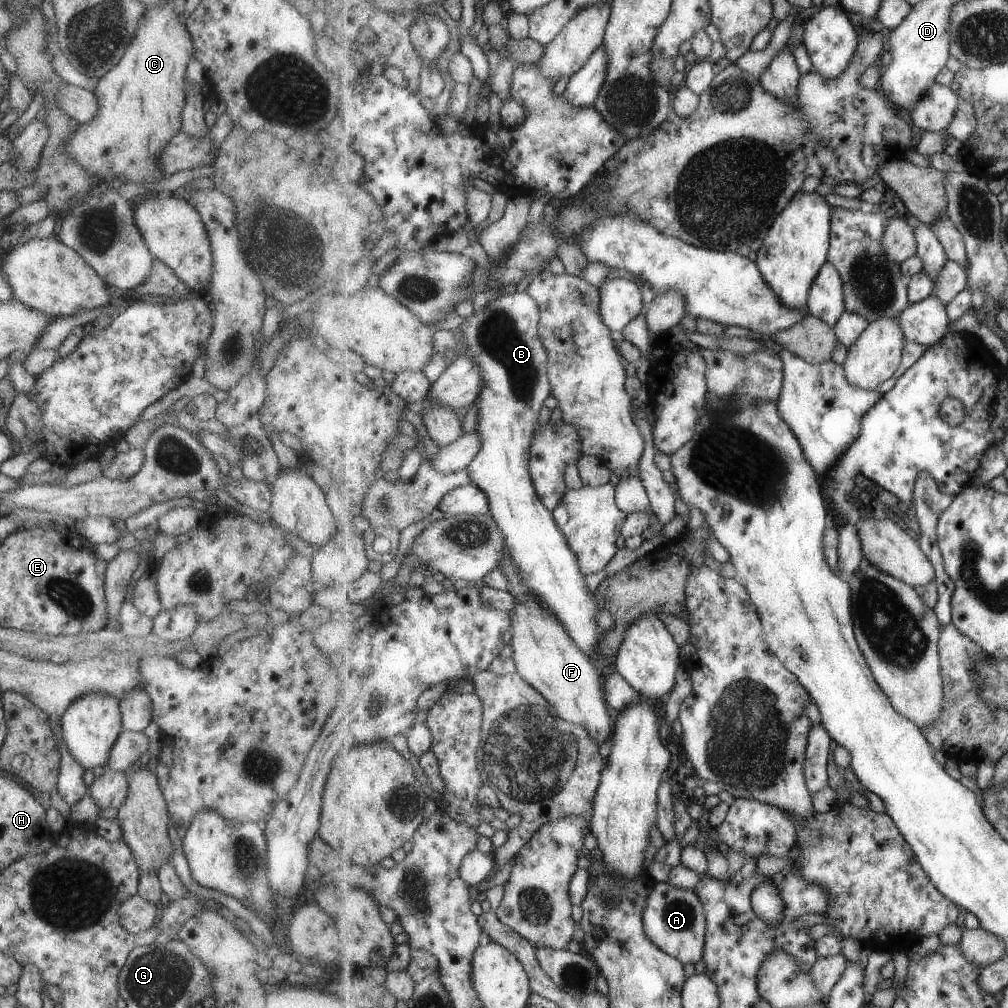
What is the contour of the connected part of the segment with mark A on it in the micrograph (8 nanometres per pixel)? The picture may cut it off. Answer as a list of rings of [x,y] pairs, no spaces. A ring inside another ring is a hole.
[[[668,880],[657,882],[649,894],[643,922],[651,942],[667,954],[678,958],[683,964],[694,965],[704,960],[708,922],[705,905],[694,889],[673,886]]]

